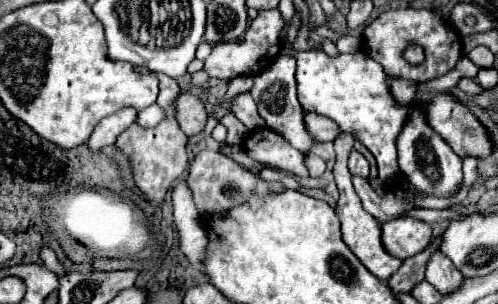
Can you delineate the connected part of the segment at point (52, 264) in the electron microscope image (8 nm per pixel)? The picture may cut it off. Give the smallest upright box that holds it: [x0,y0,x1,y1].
[42,248,68,276]

